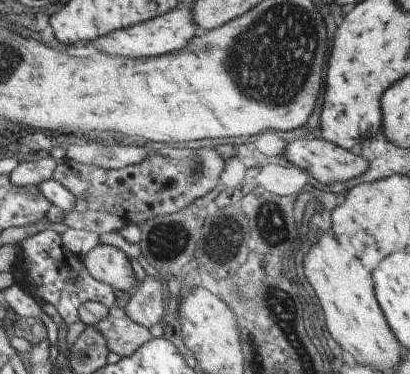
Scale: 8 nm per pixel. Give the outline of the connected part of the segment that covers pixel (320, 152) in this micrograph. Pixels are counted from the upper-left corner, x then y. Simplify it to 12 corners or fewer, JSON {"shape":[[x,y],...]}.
{"shape":[[323,138],[283,156],[323,185],[358,179],[368,159]]}

